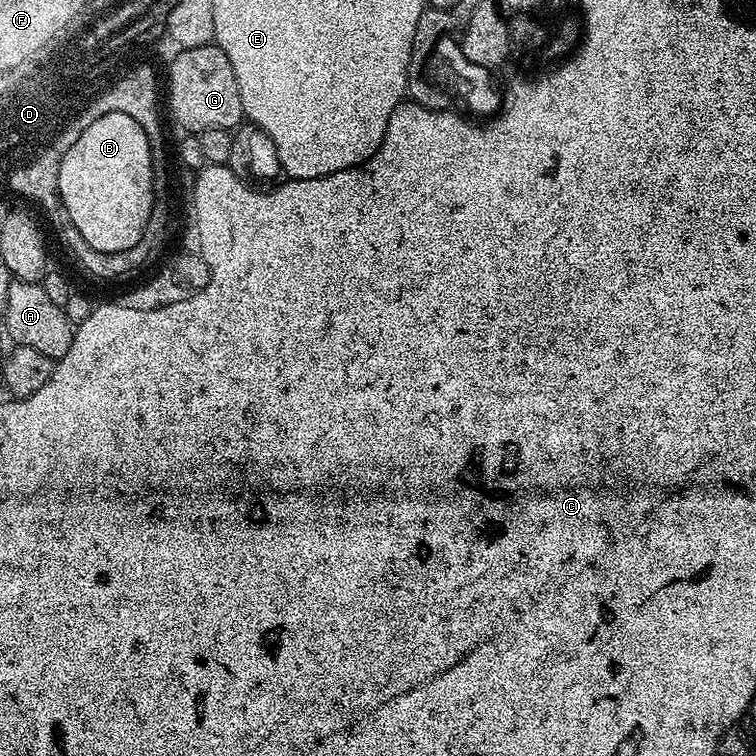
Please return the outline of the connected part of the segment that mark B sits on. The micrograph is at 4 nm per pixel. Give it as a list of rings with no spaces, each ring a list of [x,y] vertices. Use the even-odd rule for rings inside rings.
[[[108,113],[91,122],[61,160],[56,191],[67,223],[78,228],[86,242],[100,251],[130,250],[144,238],[152,210],[151,146],[139,123],[124,113]]]

